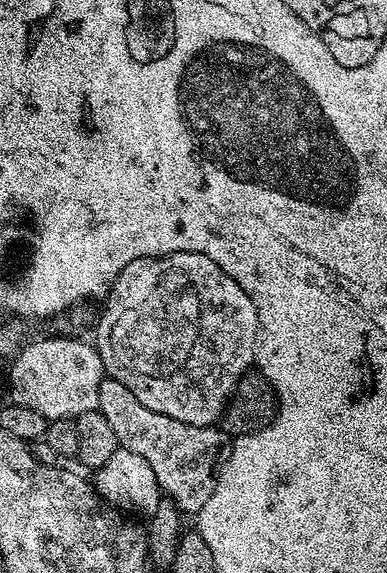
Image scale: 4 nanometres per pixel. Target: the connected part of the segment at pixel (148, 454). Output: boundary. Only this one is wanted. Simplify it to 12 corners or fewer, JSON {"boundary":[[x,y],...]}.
{"boundary":[[105,378],[98,411],[117,445],[198,514],[226,448],[219,427],[146,410]]}

